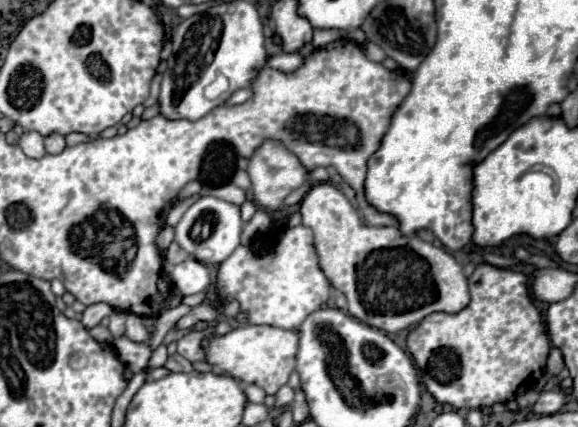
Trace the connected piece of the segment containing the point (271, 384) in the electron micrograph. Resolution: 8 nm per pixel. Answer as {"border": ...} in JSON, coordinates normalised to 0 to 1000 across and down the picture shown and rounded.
{"border":[[[415,763],[388,787],[370,787],[353,801],[356,843],[381,867],[391,867],[401,885],[422,899],[443,899],[460,923],[478,923],[509,871],[516,787],[505,773],[488,773],[474,763]]]}

